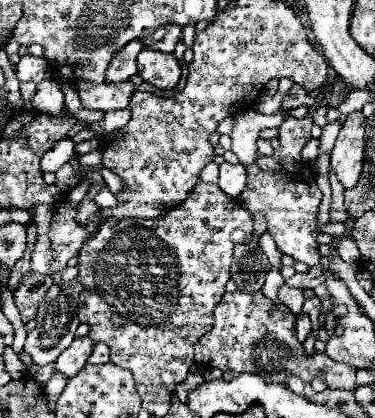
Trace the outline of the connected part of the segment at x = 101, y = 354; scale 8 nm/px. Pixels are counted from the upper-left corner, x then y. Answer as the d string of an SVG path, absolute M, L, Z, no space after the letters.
M98 343L98 345L94 345L94 351L88 357L88 363L108 363L110 361L108 355L110 355L110 349L104 343Z

